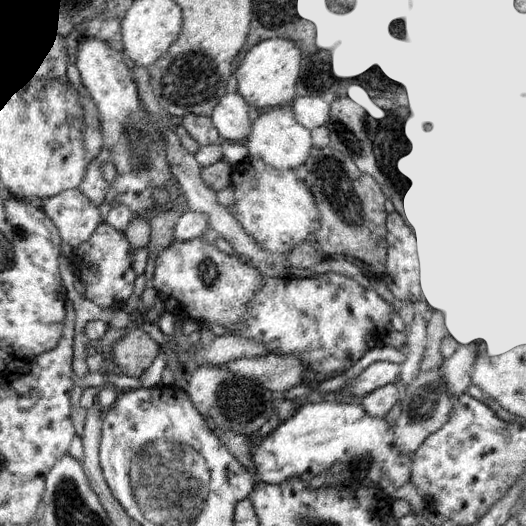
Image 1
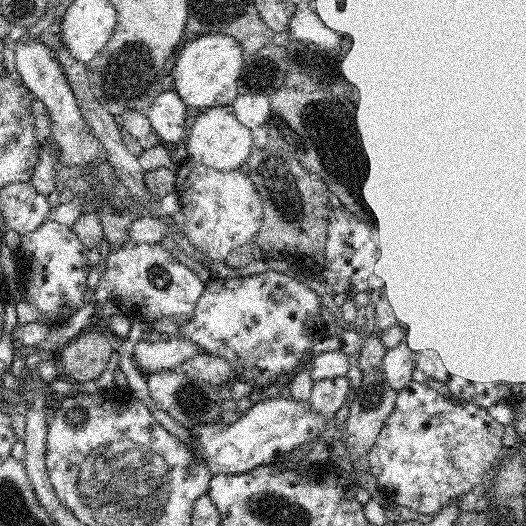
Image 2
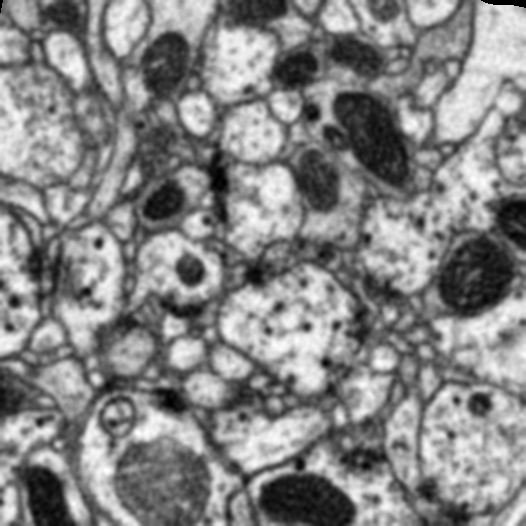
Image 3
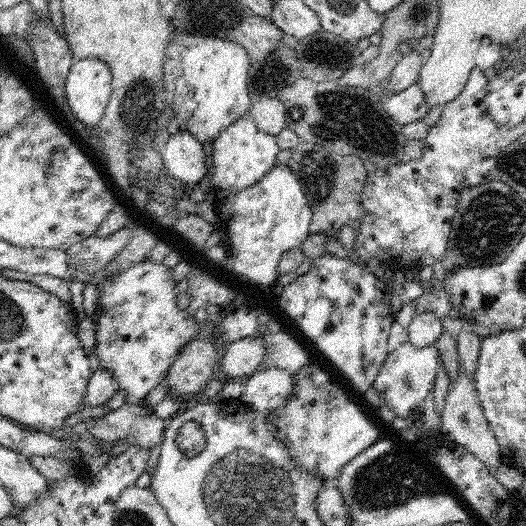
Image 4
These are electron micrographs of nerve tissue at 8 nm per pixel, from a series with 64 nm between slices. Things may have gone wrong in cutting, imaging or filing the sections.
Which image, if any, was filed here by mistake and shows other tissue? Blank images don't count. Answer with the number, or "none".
none

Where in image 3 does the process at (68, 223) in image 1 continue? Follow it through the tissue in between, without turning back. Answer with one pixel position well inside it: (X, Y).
(63, 204)

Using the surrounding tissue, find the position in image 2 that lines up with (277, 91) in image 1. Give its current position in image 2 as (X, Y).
(216, 90)

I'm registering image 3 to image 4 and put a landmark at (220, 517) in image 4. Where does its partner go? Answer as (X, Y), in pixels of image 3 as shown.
(132, 500)

